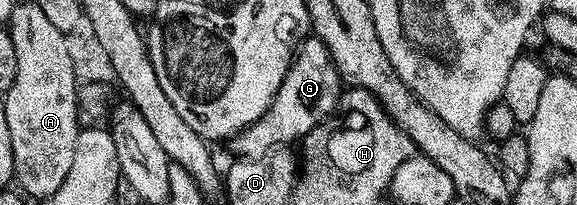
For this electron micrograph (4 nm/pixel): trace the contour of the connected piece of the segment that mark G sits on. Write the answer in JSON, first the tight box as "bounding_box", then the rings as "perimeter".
{"bounding_box":[231,36,343,158],"perimeter":[[[309,36],[306,42],[300,43],[287,76],[283,76],[283,84],[267,112],[263,112],[259,120],[233,135],[231,145],[234,155],[237,158],[258,158],[271,148],[305,139],[311,128],[325,121],[337,109],[342,93],[343,79],[329,54],[329,49],[325,47],[321,38]]]}

